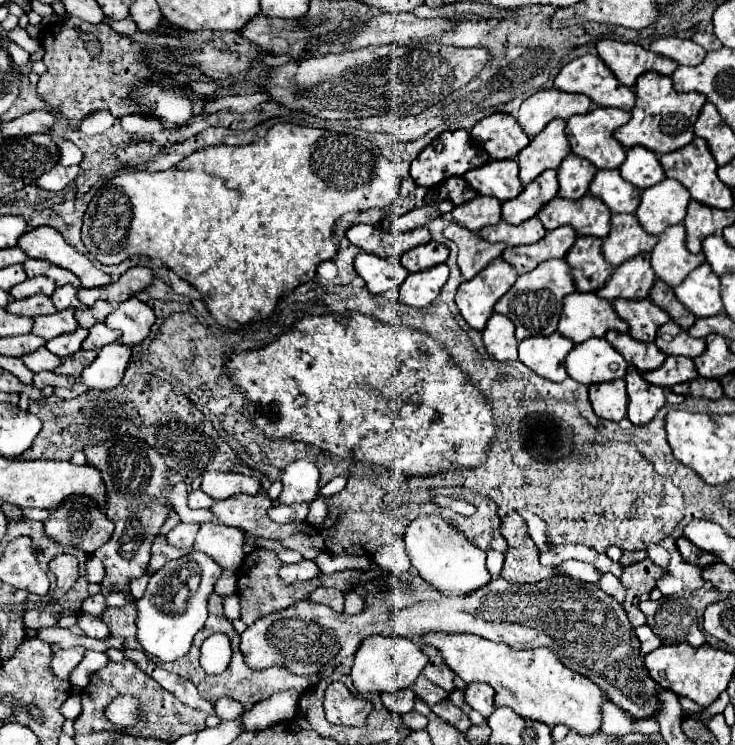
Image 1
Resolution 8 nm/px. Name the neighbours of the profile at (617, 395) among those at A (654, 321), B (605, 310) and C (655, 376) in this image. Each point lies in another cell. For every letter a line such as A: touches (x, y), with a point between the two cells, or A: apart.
A: apart
B: apart
C: apart

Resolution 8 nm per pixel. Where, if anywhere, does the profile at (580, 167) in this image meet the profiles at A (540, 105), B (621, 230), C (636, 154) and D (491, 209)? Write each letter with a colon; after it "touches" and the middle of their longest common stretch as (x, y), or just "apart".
A: apart
B: apart
C: apart
D: apart

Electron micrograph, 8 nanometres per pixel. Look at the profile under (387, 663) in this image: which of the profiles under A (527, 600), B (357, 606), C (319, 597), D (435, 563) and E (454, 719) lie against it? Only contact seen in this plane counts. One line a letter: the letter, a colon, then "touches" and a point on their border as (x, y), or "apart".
A: touches (381, 634)
B: apart
C: apart
D: apart
E: apart

